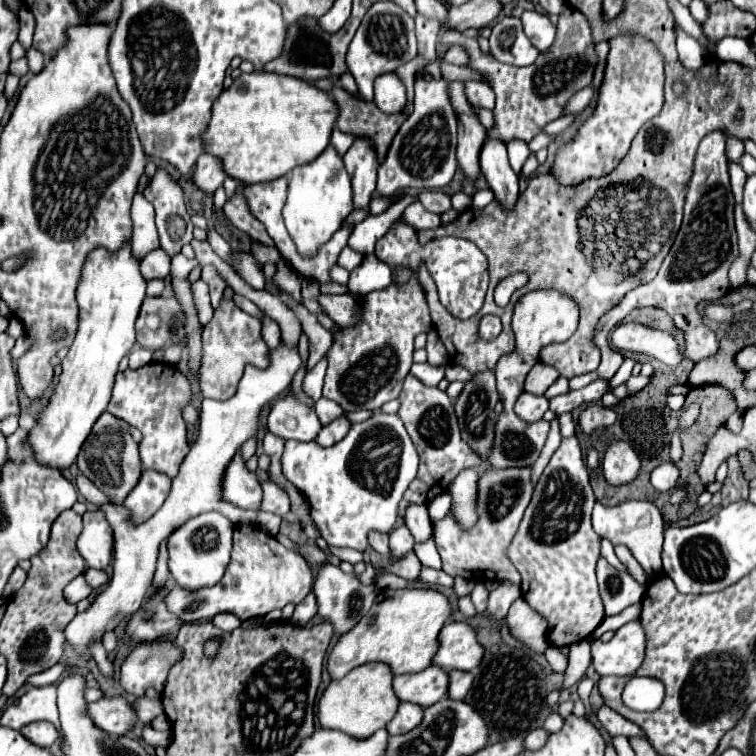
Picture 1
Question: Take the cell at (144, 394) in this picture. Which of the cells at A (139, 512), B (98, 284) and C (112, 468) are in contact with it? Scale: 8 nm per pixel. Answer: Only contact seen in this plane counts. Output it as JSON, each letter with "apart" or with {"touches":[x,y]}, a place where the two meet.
{"A":{"touches":[158,471]},"B":{"touches":[111,391]},"C":{"touches":[119,417]}}

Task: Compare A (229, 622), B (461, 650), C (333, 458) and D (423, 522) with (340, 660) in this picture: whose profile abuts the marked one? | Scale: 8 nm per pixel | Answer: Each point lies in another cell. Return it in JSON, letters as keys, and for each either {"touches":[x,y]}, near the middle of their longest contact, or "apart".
{"A":"apart","B":{"touches":[437,641]},"C":"apart","D":"apart"}

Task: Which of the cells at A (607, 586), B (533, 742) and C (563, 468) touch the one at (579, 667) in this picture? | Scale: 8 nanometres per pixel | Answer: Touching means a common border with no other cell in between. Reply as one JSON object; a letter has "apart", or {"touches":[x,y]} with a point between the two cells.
{"A":"apart","B":"apart","C":{"touches":[575,642]}}

